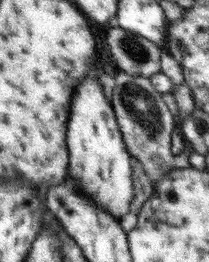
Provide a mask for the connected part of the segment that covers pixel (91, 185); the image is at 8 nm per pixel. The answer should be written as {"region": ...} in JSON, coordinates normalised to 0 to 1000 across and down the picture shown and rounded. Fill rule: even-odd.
{"region":[[[445,290],[397,298],[378,336],[359,336],[359,397],[340,397],[340,672],[378,672],[388,695],[359,687],[378,729],[407,737],[416,752],[435,752],[445,767],[464,767],[474,790],[512,798],[574,847],[589,821],[627,802],[627,760],[646,748],[627,634],[636,634],[636,611],[622,580],[608,576],[603,538],[589,534],[560,435],[545,427],[545,412],[531,412],[531,397],[512,389],[512,374],[493,359],[493,328]]]}

